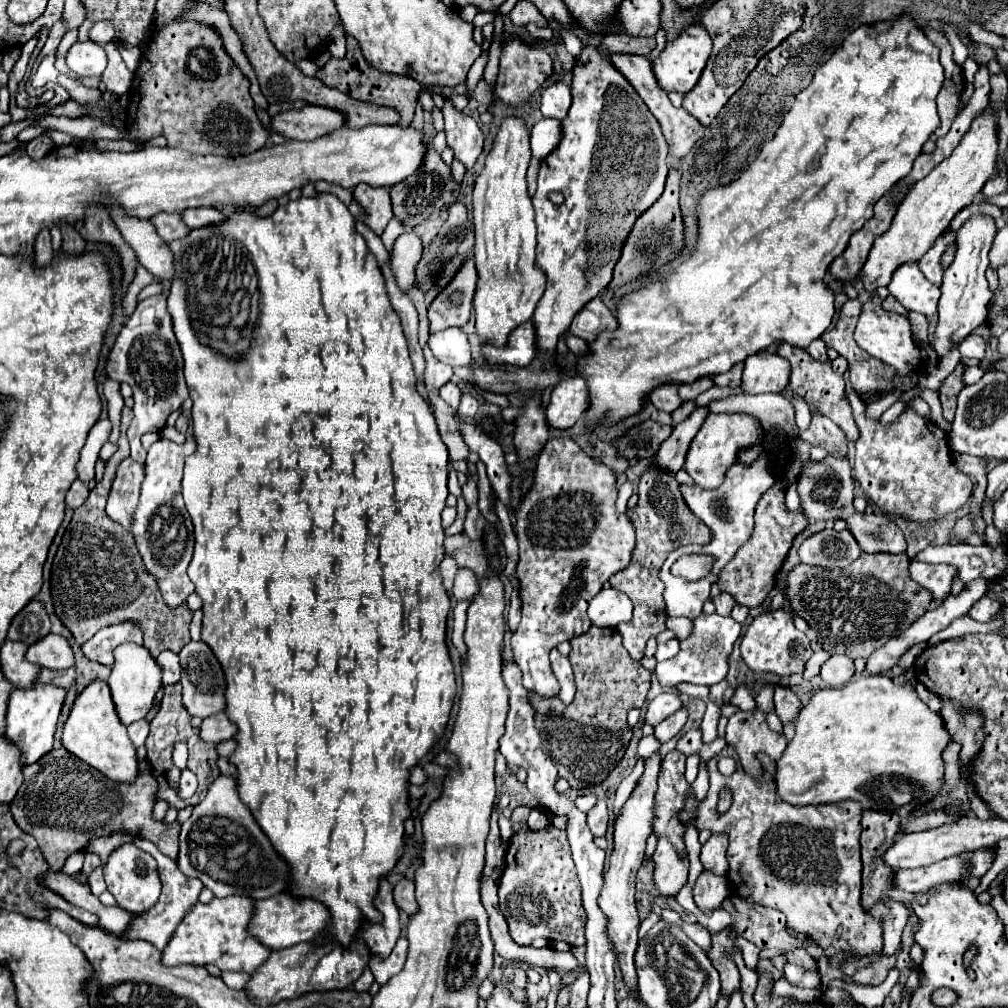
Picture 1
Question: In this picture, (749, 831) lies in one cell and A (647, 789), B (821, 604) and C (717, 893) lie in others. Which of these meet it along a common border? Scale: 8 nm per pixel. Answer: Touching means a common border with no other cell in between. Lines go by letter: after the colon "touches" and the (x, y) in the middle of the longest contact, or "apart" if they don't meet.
A: apart
B: apart
C: touches (728, 884)

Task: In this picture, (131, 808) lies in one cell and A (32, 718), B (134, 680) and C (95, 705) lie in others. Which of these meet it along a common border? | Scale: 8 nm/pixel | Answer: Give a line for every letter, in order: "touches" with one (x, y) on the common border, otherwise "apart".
A: touches (37, 759)
B: apart
C: touches (97, 769)

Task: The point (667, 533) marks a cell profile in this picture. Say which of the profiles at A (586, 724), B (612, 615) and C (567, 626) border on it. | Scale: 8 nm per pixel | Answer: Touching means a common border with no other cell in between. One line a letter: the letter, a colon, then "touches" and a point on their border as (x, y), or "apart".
A: touches (625, 647)
B: touches (629, 600)
C: touches (633, 549)

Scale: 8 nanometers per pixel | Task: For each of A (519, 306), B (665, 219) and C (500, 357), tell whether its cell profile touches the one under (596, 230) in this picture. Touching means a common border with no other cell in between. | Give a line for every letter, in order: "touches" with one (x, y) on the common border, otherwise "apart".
A: touches (535, 257)
B: touches (632, 226)
C: touches (535, 338)

